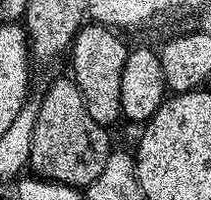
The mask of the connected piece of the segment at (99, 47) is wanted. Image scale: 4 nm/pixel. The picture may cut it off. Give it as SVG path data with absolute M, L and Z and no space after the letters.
M89 22L73 37L70 48L71 78L75 79L82 93L82 101L86 101L90 117L94 117L94 121L98 121L98 125L106 129L111 128L111 123L121 122L122 119L122 65L126 65L130 50L129 44L124 44L116 35L119 34L111 27Z

